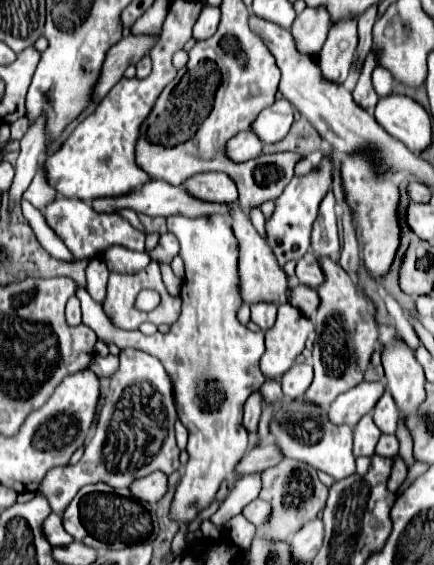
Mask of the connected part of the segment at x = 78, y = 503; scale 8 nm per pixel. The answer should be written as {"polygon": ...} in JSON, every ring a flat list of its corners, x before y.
{"polygon":[[108,484,84,486,74,496,70,506,62,514,62,518,64,518,66,532,72,534,74,540,84,542,92,548,98,548,98,544,104,544,104,546,140,544,140,542,148,540,154,530,150,512,134,498,126,498,126,496,120,496,118,492,114,492,114,488,110,488]]}

